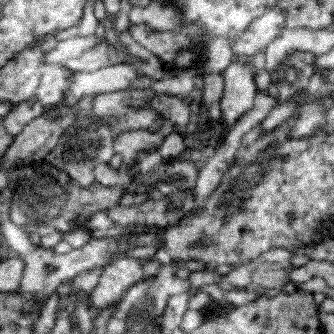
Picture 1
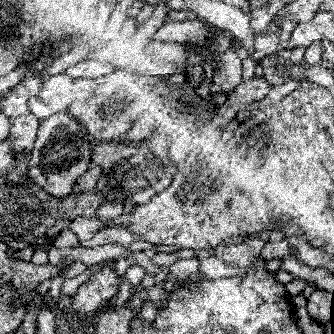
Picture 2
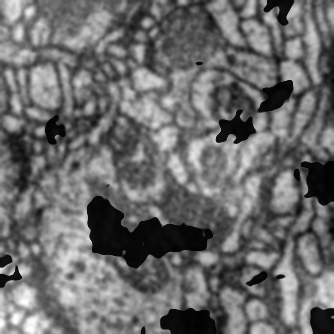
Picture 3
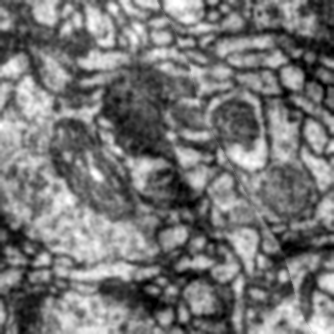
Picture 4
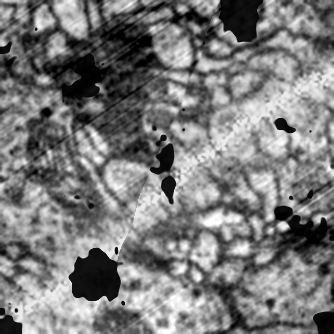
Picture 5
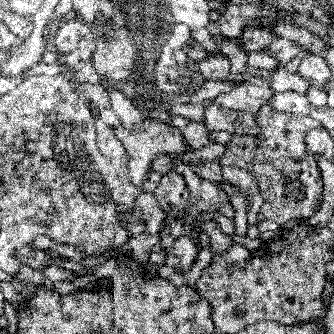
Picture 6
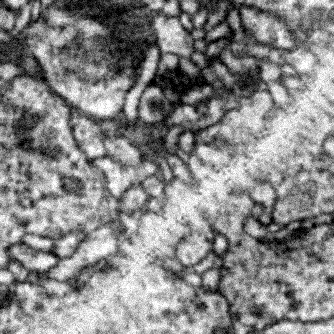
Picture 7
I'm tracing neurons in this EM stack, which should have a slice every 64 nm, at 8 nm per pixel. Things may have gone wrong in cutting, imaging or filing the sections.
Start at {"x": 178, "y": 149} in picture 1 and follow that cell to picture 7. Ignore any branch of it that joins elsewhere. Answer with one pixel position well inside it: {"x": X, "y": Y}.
{"x": 208, "y": 155}

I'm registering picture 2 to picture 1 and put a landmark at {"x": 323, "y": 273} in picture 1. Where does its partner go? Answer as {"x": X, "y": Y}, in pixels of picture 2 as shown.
{"x": 294, "y": 254}

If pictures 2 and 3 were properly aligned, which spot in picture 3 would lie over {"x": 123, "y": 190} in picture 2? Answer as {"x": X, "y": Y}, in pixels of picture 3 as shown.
{"x": 128, "y": 139}

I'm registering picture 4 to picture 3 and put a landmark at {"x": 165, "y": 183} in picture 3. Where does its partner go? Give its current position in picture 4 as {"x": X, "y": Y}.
{"x": 161, "y": 159}

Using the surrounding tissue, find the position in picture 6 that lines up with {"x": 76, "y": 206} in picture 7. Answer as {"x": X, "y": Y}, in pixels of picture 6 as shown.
{"x": 96, "y": 206}

